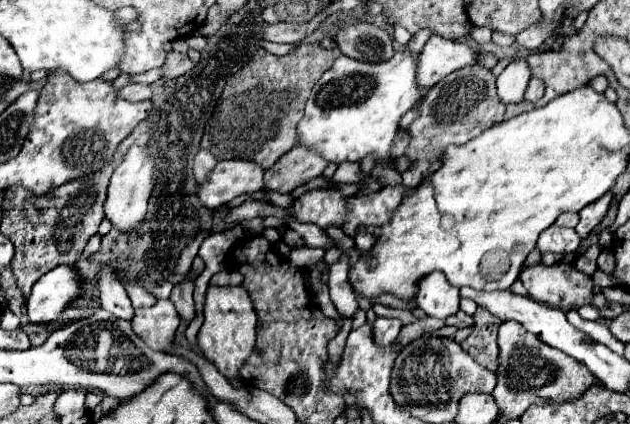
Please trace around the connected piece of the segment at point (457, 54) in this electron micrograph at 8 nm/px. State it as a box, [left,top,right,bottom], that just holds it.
[417,35,477,89]

